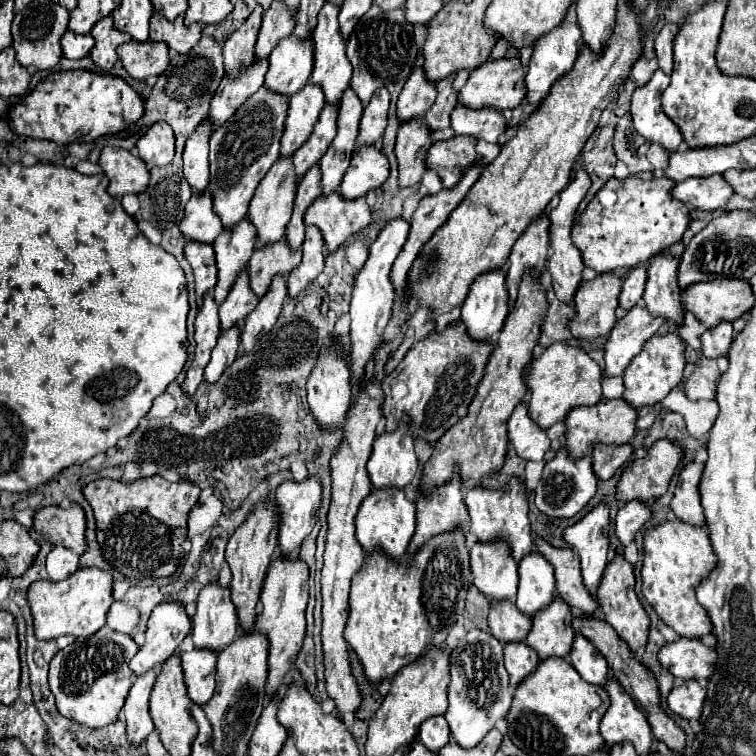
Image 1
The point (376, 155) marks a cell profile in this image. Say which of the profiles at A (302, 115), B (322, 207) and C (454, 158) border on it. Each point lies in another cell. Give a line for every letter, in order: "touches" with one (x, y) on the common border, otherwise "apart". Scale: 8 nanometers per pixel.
A: apart
B: touches (349, 199)
C: apart

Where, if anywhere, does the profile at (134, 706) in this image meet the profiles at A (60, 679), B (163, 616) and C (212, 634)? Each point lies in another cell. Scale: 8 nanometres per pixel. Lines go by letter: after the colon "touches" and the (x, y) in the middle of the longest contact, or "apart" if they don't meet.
A: touches (127, 693)
B: touches (147, 671)
C: apart

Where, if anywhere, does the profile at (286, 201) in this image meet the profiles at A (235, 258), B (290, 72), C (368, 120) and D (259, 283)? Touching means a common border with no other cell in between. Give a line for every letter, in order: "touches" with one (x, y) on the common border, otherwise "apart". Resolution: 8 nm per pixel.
A: touches (255, 228)
B: apart
C: apart
D: touches (269, 243)

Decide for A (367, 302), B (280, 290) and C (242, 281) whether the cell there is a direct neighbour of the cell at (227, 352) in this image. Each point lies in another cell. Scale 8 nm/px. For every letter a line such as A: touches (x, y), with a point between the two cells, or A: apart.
A: apart
B: touches (239, 338)
C: touches (230, 327)

